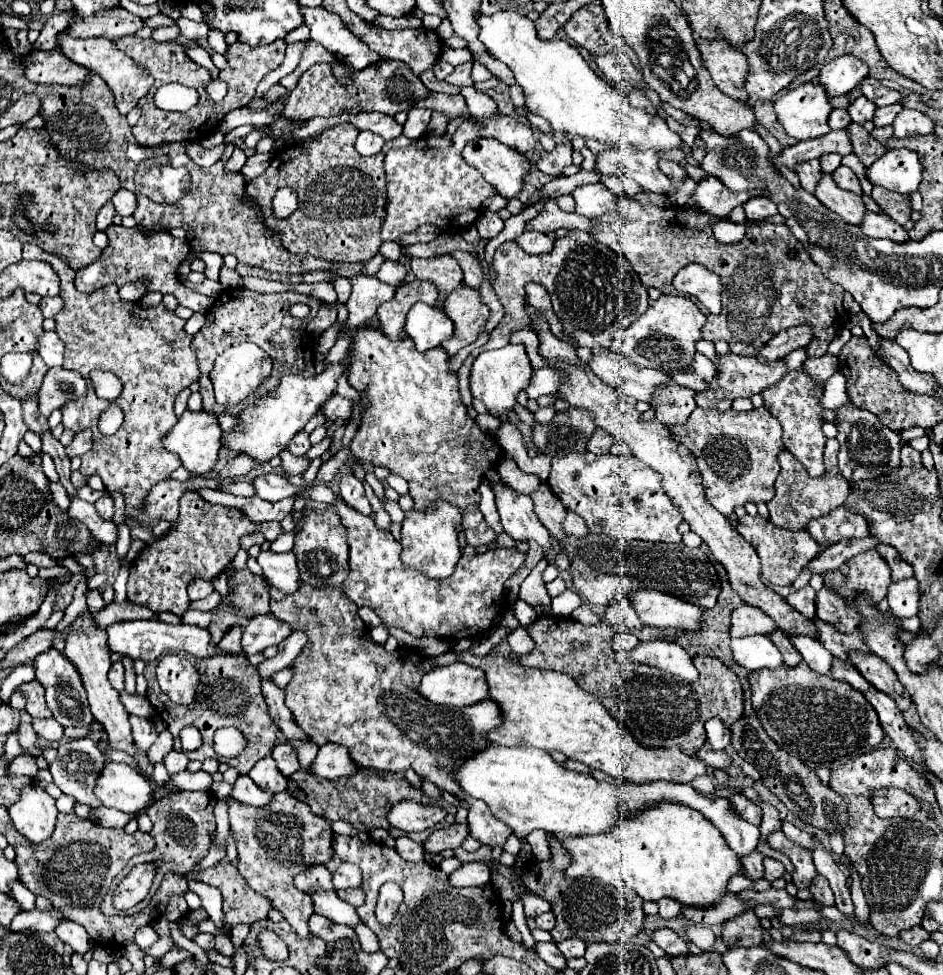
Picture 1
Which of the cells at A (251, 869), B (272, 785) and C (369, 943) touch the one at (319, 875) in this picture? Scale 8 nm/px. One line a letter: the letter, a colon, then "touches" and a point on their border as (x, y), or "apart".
A: touches (302, 871)
B: apart
C: apart

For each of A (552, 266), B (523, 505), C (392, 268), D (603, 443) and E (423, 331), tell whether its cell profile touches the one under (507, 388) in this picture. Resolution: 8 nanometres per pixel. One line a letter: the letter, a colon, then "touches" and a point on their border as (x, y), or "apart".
A: touches (499, 347)
B: apart
C: apart
D: apart
E: apart

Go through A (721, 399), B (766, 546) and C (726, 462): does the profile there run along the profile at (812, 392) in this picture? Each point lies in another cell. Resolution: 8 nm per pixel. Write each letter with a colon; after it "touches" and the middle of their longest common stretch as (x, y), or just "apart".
A: touches (774, 383)
B: apart
C: touches (779, 422)

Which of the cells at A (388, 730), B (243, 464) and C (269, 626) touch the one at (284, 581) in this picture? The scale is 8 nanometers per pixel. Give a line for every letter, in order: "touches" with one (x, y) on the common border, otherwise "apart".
A: touches (285, 591)
B: apart
C: apart

